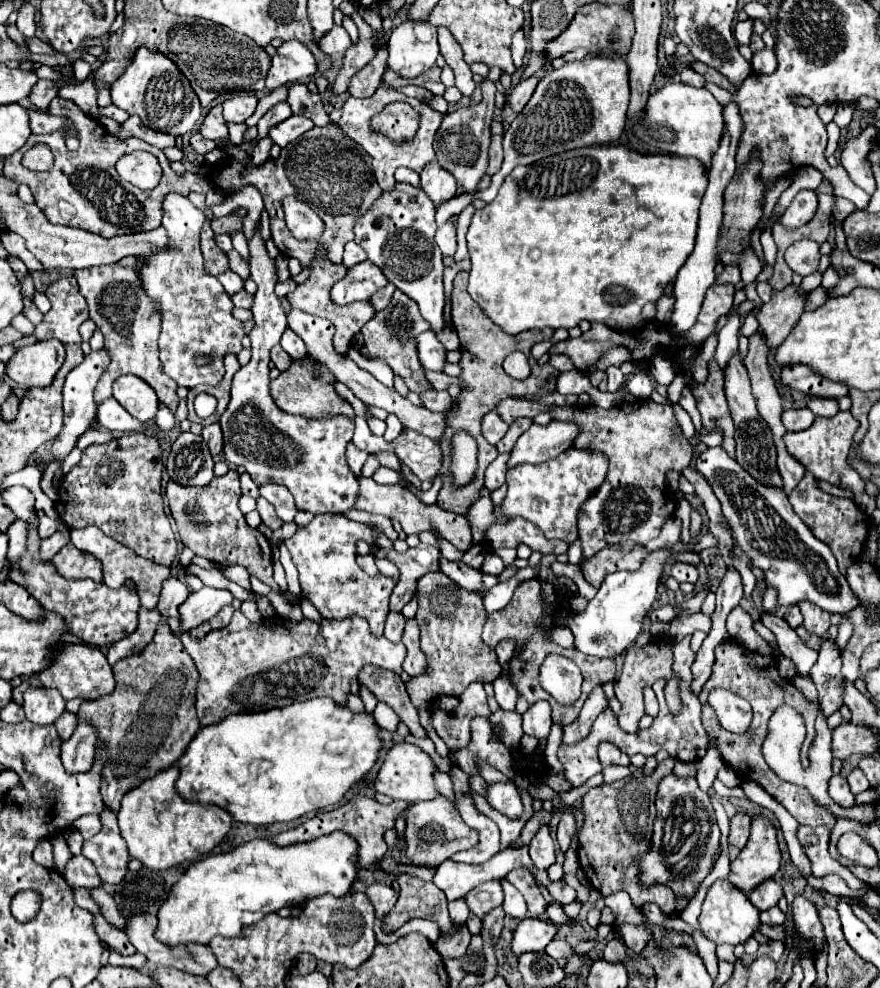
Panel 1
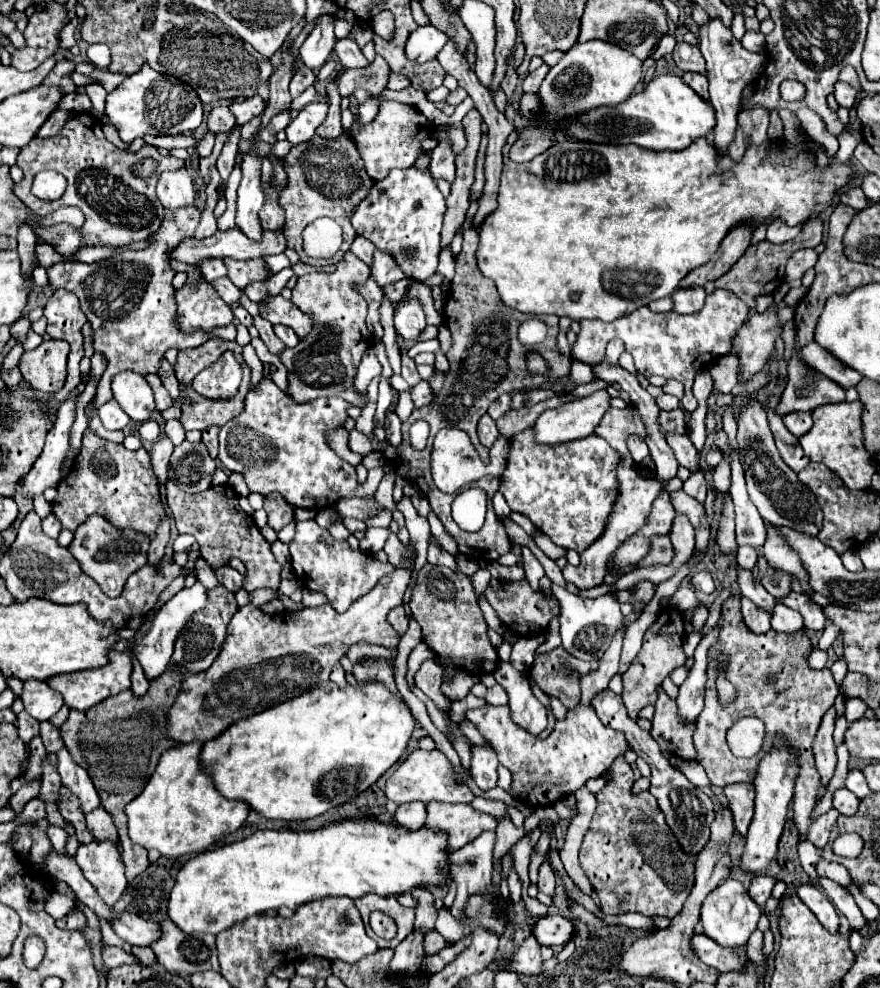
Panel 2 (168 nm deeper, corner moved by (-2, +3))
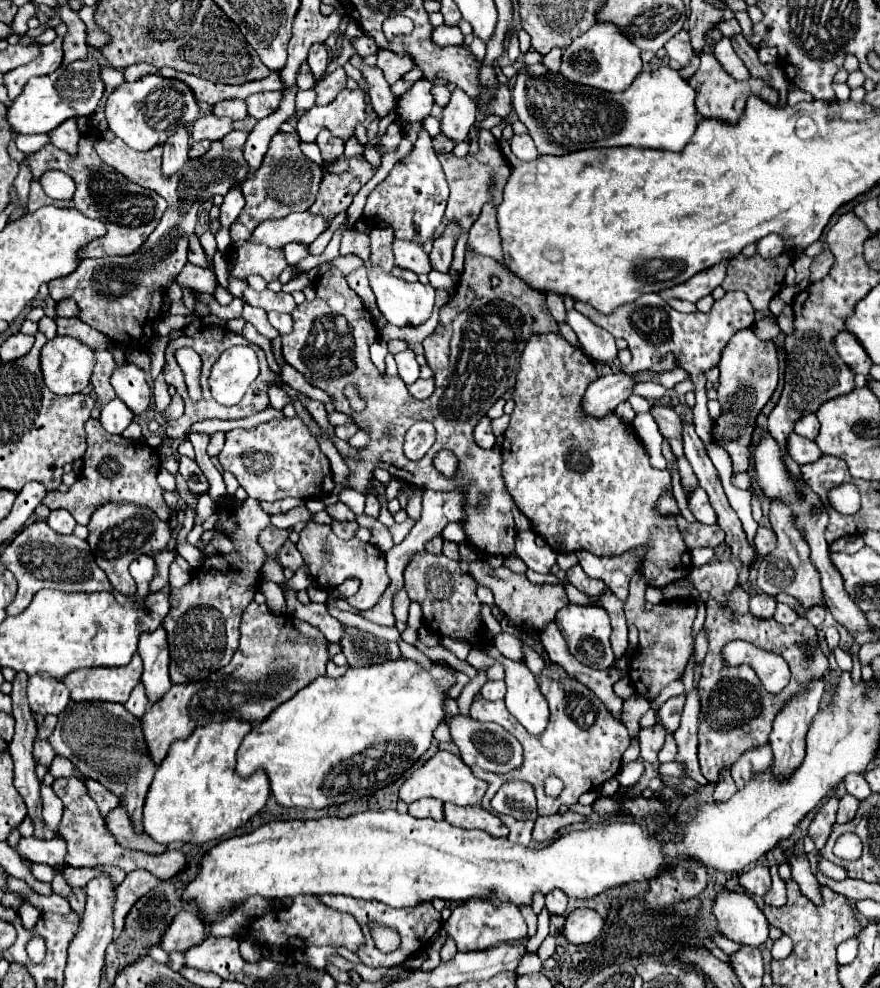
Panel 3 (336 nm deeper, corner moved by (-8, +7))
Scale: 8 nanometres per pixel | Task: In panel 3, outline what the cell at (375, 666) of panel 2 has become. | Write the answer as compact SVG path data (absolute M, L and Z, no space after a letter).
M342 625L342 627L344 627L344 635L340 639L340 647L350 667L362 667L368 663L392 661L400 657L398 643L378 639L372 633L360 631L350 625Z

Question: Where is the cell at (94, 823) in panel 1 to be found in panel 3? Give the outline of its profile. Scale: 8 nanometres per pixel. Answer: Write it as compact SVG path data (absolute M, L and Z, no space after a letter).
M116 807L108 813L106 827L116 837L116 841L120 841L120 845L126 849L138 849L138 851L152 853L152 855L160 855L168 849L168 845L160 845L152 841L152 837L148 837L146 833L136 833L132 819L128 817L124 807Z

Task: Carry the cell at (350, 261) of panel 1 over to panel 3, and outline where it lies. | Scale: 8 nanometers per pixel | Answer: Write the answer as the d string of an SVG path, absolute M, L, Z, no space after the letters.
M374 227L370 231L370 261L374 265L380 265L384 271L394 269L394 253L392 253L392 241L394 241L392 227Z

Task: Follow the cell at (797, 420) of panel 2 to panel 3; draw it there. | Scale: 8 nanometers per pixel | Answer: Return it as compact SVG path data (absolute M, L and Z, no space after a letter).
M816 415L802 417L800 421L796 421L796 427L794 427L794 433L802 435L806 439L816 439L818 437L818 431L820 431L820 423L818 423Z

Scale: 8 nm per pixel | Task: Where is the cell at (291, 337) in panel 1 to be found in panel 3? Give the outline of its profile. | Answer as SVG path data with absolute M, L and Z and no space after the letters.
M268 313L268 321L278 329L278 333L280 335L284 335L284 333L290 333L292 331L292 317L290 315L282 315L282 313Z

